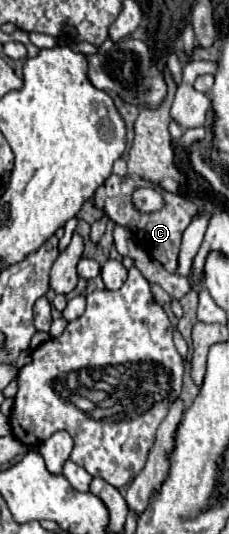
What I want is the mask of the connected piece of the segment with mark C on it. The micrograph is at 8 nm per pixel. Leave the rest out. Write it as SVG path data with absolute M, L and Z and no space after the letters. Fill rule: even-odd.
M111 174L105 184L101 188L97 188L95 196L93 196L93 206L103 210L105 216L109 216L115 224L127 228L129 232L133 232L141 244L141 248L157 262L163 264L163 268L171 274L177 272L177 258L179 258L179 246L181 246L181 236L185 232L185 228L189 226L189 222L199 214L199 208L195 202L179 196L179 194L171 194L165 192L165 206L157 212L139 212L133 202L131 196L137 188L153 188L153 190L161 190L157 184L149 182L149 180L141 180L141 178L133 178L133 176L117 176Z

